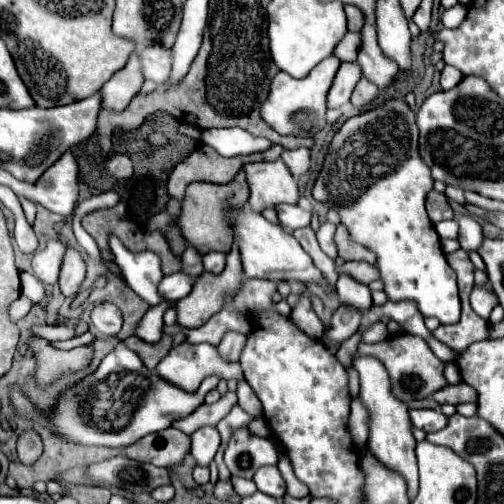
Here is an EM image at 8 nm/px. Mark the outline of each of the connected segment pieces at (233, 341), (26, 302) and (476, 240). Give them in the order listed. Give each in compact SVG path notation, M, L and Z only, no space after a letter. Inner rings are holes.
M229 332L229 334L225 334L225 338L217 346L217 350L221 352L223 358L227 358L231 362L237 362L239 356L241 356L243 346L245 346L245 340L239 340L239 332Z
M19 296L19 298L9 306L9 317L13 322L17 322L28 314L31 306L33 306L33 302L31 302L27 296Z
M461 216L459 218L459 244L465 252L477 252L483 242L483 230L481 224L473 216Z

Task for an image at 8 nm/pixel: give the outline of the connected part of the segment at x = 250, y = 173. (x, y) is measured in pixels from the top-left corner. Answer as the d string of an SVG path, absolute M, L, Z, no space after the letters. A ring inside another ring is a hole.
M281 160L247 164L245 172L251 188L249 206L255 212L263 212L265 208L275 208L277 204L299 202L297 180L289 174L287 166Z

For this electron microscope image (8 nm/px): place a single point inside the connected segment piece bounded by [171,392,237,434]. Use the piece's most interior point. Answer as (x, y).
(207, 414)

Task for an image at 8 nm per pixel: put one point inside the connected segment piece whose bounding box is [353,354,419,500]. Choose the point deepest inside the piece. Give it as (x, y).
(391, 440)

